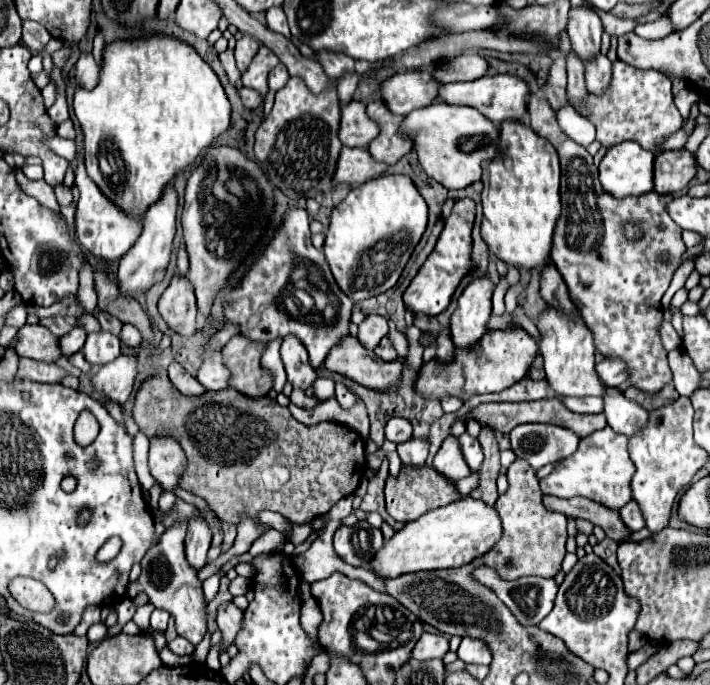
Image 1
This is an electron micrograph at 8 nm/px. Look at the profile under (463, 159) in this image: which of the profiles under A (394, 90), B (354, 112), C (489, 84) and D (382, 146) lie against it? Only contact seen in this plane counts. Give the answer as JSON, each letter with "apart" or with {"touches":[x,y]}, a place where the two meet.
{"A":{"touches":[421,107]},"B":"apart","C":{"touches":[471,107]},"D":{"touches":[406,133]}}

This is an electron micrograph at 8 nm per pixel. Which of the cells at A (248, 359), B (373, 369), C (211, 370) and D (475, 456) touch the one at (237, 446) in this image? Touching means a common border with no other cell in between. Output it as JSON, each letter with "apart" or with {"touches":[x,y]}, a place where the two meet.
{"A":{"touches":[245,394]},"B":"apart","C":{"touches":[217,390]},"D":"apart"}

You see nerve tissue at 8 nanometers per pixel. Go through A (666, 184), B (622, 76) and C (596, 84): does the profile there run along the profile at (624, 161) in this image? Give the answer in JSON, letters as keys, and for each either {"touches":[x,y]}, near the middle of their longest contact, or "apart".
{"A":{"touches":[653,171]},"B":{"touches":[634,141]},"C":"apart"}

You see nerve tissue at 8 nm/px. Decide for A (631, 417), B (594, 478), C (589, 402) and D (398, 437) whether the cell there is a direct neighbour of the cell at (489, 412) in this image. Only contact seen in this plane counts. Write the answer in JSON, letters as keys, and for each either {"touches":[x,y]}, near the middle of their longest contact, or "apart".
{"A":{"touches":[605,417]},"B":{"touches":[593,432]},"C":{"touches":[577,413]},"D":"apart"}

